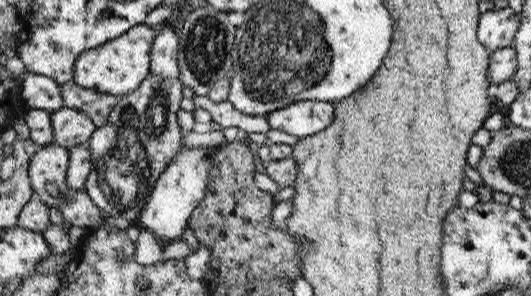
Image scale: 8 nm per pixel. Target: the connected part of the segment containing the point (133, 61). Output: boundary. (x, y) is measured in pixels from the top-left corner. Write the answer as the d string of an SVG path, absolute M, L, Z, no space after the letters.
M142 23L120 38L87 50L77 60L75 82L117 97L130 95L137 91L153 72L153 48L158 35L159 29Z

